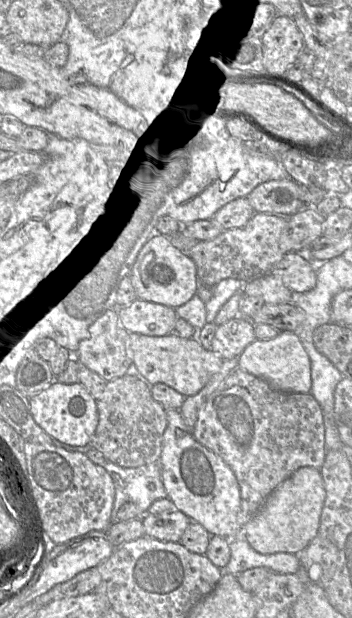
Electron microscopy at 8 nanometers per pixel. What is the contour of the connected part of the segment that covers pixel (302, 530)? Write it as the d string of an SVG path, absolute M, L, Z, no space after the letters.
M299 468L267 497L261 509L245 525L244 539L260 554L299 554L318 533L325 497L320 469Z

